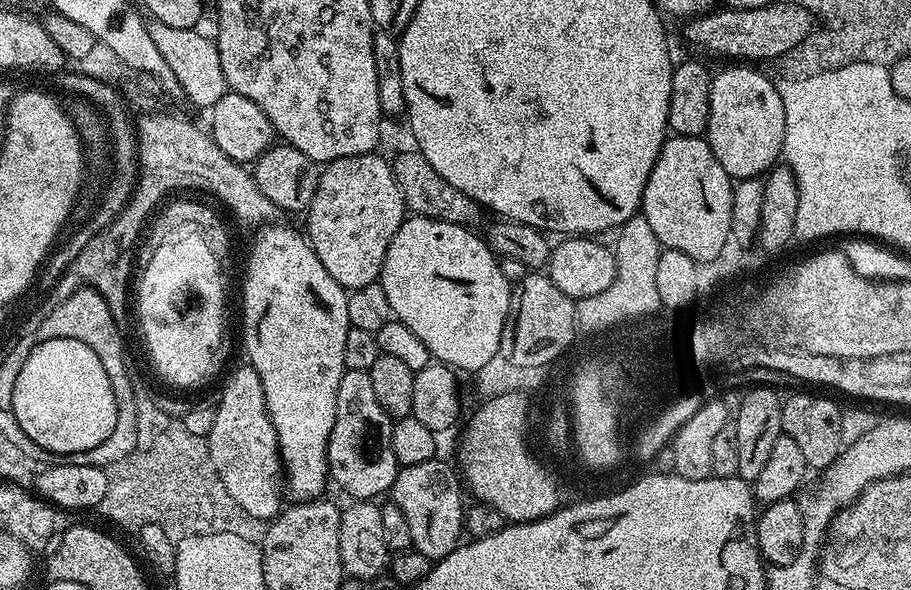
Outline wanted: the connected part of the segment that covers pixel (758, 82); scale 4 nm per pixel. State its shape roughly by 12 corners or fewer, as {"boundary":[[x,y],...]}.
{"boundary":[[756,66],[713,75],[706,139],[733,181],[784,151],[779,87]]}

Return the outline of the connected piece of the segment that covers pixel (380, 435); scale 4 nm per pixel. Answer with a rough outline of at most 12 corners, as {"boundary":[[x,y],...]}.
{"boundary":[[347,369],[328,475],[353,501],[389,491],[394,420],[368,371]]}

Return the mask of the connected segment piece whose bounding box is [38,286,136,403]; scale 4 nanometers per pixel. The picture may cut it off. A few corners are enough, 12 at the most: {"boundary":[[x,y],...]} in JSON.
{"boundary":[[80,286],[50,308],[44,341],[89,346],[116,402],[136,398],[119,325],[101,294]]}

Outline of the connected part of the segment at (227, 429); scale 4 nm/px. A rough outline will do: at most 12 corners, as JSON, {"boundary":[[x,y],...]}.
{"boundary":[[258,374],[225,382],[208,449],[240,509],[282,511],[278,434]]}

